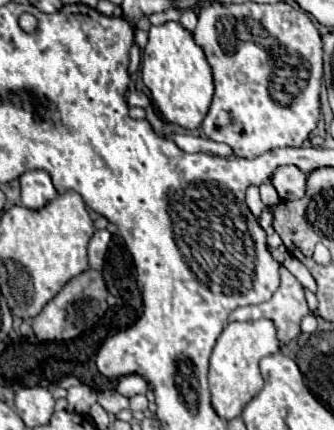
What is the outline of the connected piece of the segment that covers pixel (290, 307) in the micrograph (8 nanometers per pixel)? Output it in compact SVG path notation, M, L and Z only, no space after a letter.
M283 265L279 267L279 275L281 275L281 285L269 301L259 305L237 307L229 315L229 321L269 319L277 329L279 343L287 345L291 339L295 339L301 333L299 321L305 315L309 315L309 307L307 307L301 283Z

